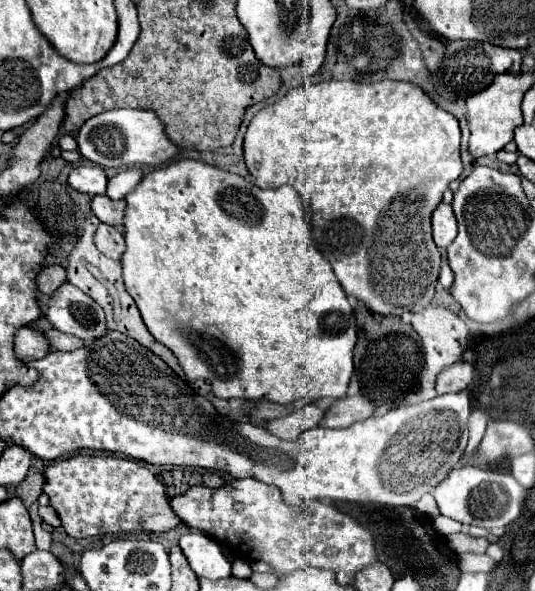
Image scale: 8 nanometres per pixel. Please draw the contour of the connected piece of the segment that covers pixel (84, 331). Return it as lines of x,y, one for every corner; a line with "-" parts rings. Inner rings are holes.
69,281
61,285
61,291
51,293
45,317
55,329
83,341
97,339
107,331
103,309

